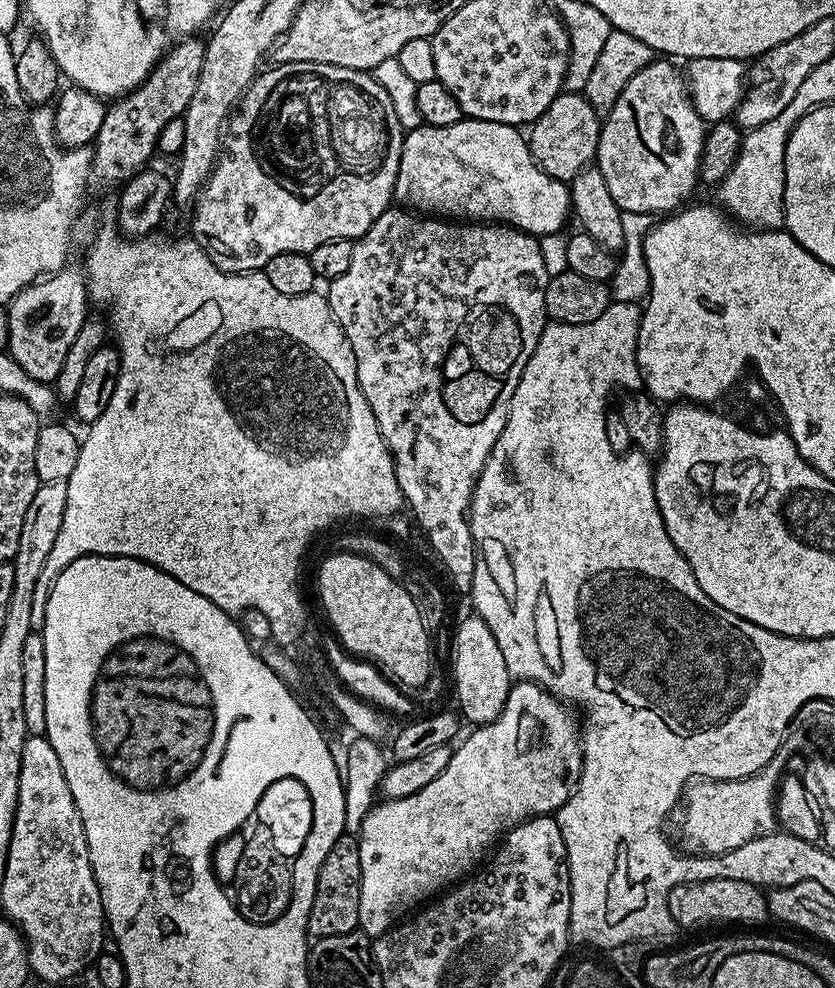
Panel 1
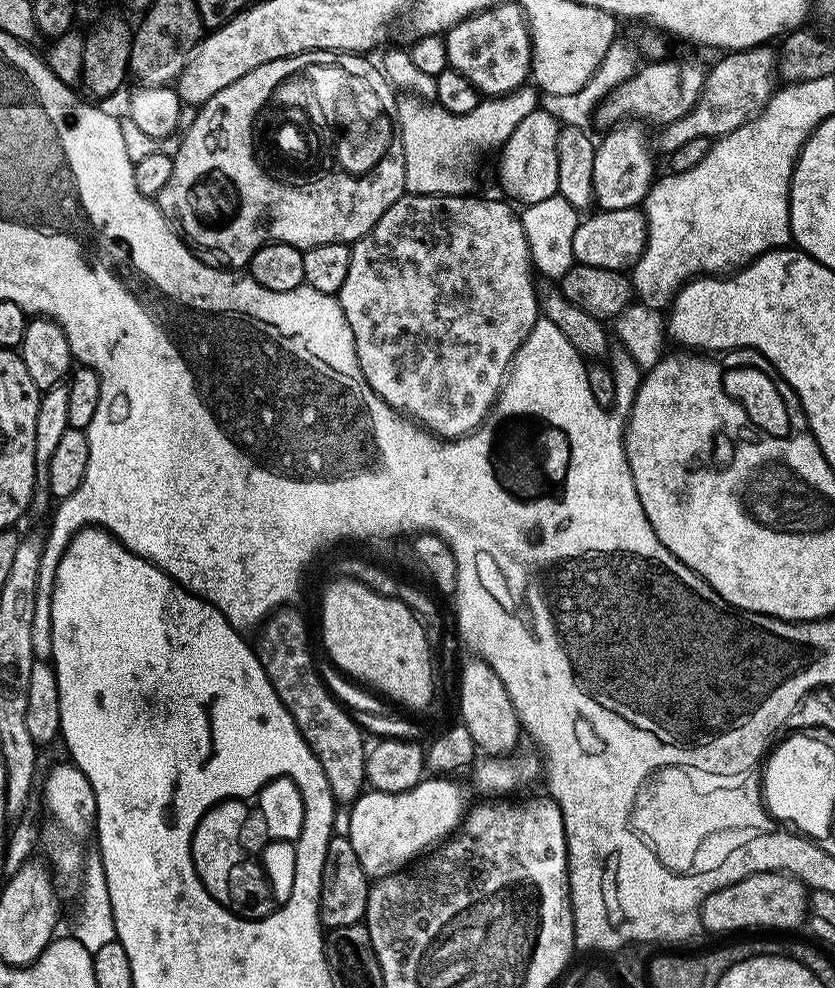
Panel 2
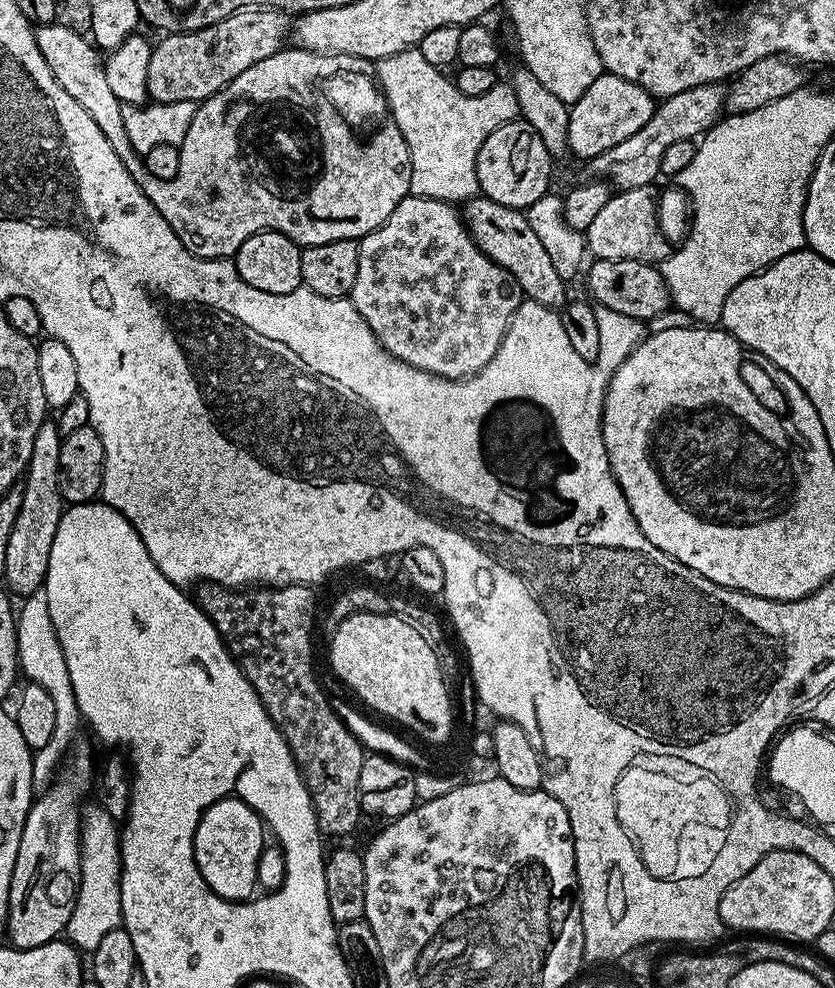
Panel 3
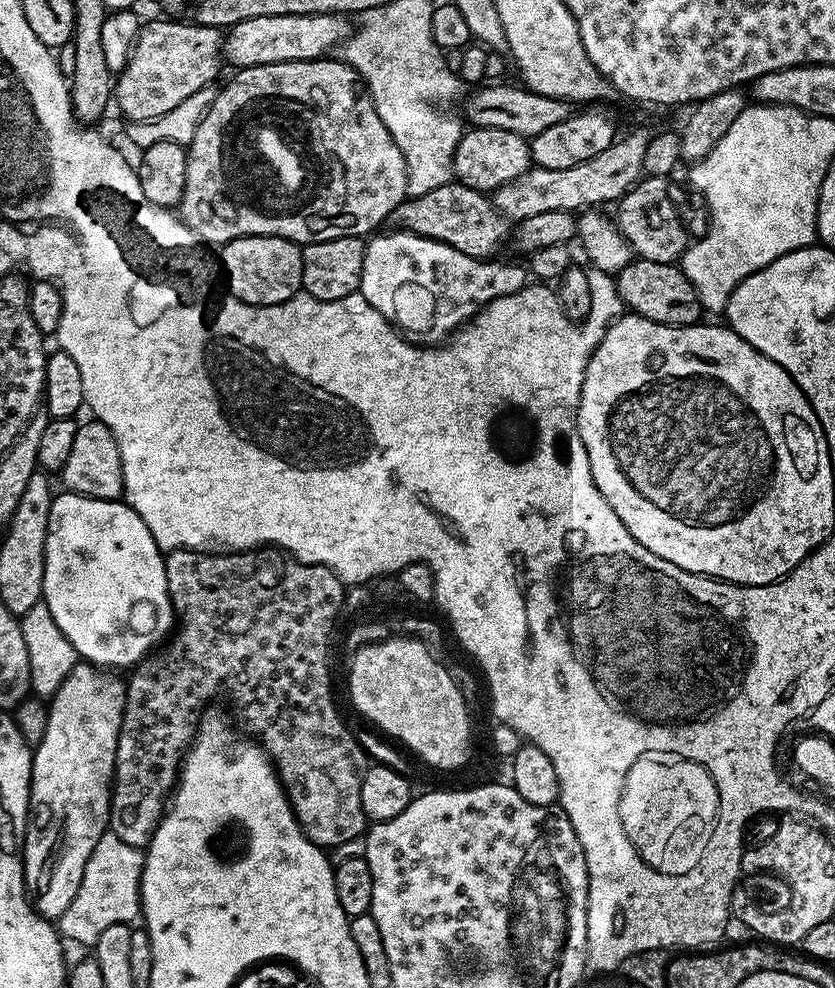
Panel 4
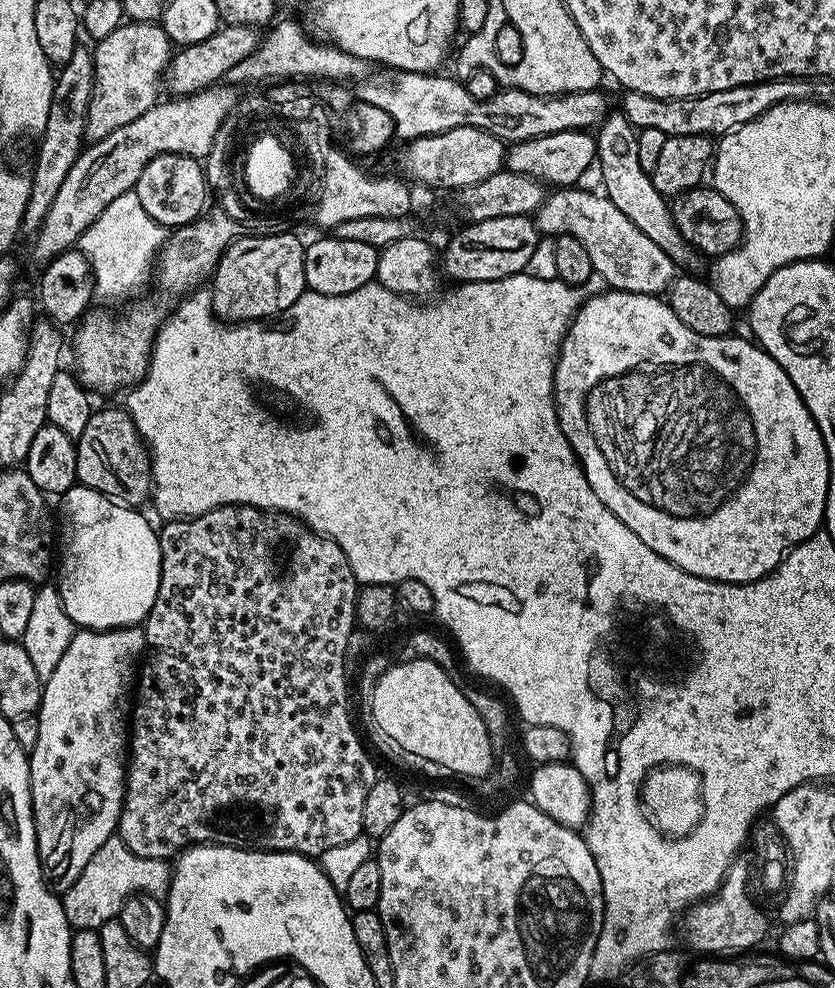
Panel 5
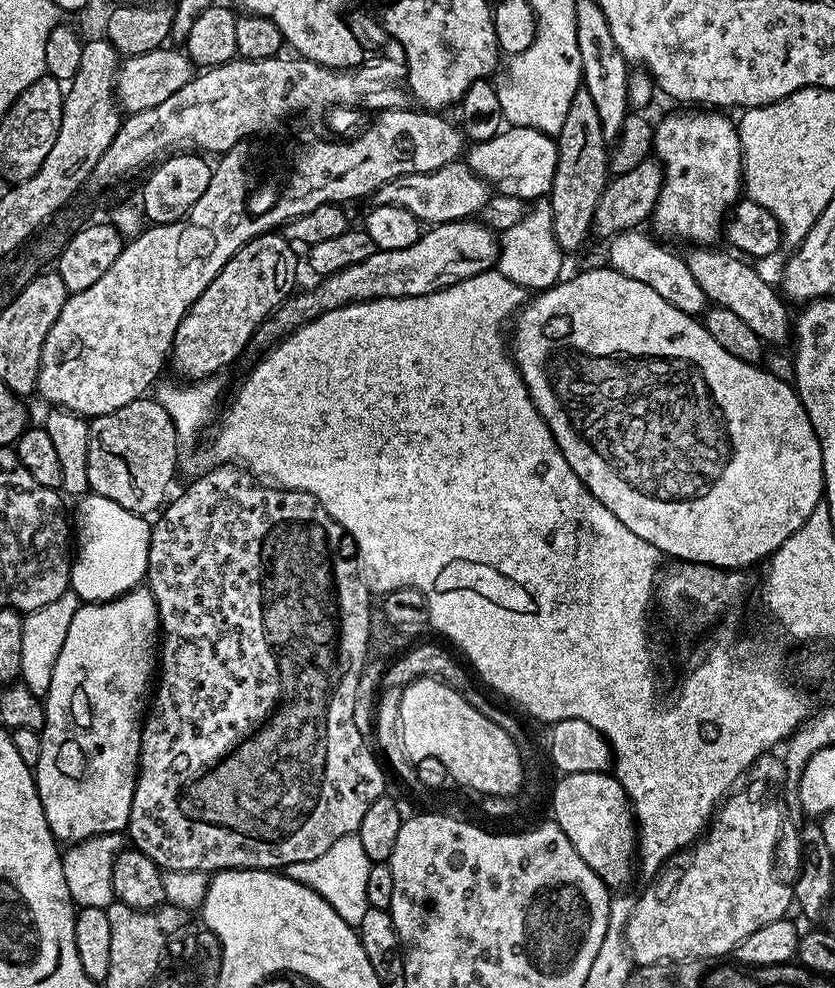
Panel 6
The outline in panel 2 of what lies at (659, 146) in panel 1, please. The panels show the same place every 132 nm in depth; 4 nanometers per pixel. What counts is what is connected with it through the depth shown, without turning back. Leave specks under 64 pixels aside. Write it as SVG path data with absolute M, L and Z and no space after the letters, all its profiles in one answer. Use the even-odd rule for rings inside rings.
M625 122L617 124L611 130L603 133L604 137L599 137L594 154L594 186L592 194L594 204L600 210L626 210L627 208L640 208L648 191L651 190L654 181L657 179L656 164L652 161L652 152L648 149L648 136L636 122Z

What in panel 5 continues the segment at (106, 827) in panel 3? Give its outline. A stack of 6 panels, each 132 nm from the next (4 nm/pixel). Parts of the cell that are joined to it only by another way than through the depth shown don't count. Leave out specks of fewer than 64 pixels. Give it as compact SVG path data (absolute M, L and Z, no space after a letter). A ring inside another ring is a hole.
M112 835L102 842L98 850L94 850L94 858L90 858L90 862L86 862L86 870L78 874L78 882L74 882L74 886L62 894L68 927L73 930L99 930L107 920L117 919L125 900L137 894L153 896L161 902L167 901L168 890L172 887L172 873L169 861L142 858L126 847L119 835Z

